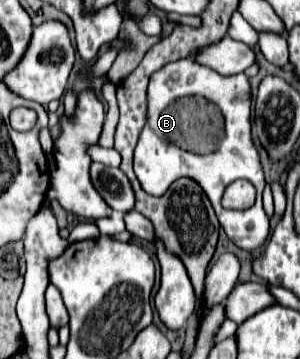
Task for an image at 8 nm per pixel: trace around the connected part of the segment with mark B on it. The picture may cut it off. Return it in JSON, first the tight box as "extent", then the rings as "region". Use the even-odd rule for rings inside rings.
{"extent":[134,60,270,250],"region":[[[194,60],[170,62],[150,76],[146,124],[140,132],[140,138],[138,138],[138,144],[134,150],[134,174],[146,194],[162,196],[174,180],[178,180],[178,178],[194,180],[210,198],[212,208],[220,220],[220,226],[224,228],[228,238],[244,250],[260,248],[270,234],[268,216],[262,208],[264,172],[262,172],[262,164],[260,164],[260,154],[252,142],[250,104],[252,104],[252,92],[250,92],[248,78],[244,74],[220,76],[214,70],[210,70],[208,66],[200,66]],[[238,178],[248,178],[256,186],[256,190],[258,190],[256,204],[248,210],[224,210],[220,204],[222,194],[224,194],[226,186]]]}

